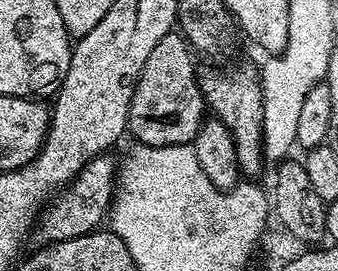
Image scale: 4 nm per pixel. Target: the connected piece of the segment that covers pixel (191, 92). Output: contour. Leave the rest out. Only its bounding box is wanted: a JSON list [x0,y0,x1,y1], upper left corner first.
[127,30,205,146]

